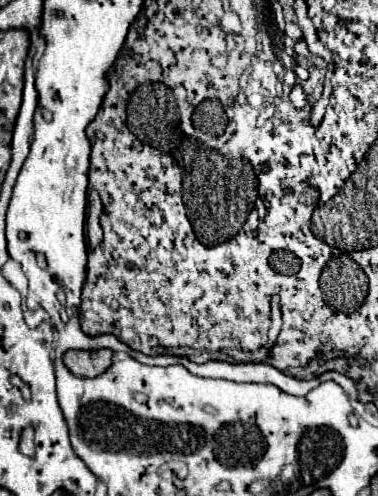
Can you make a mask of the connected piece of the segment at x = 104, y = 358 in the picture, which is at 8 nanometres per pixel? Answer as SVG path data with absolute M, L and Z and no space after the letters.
M69 349L65 351L63 361L67 369L77 377L97 377L99 373L109 369L111 357L113 357L111 349L97 349L97 351Z

